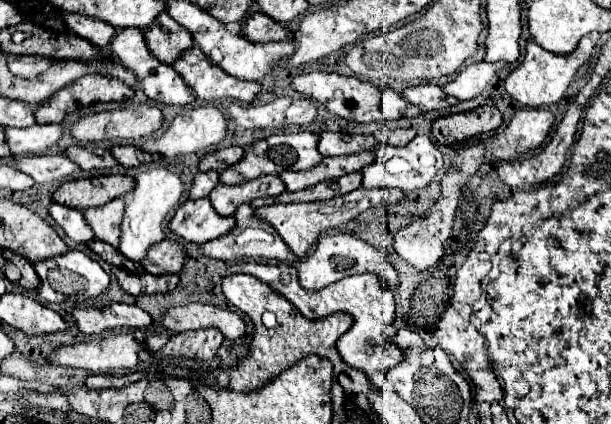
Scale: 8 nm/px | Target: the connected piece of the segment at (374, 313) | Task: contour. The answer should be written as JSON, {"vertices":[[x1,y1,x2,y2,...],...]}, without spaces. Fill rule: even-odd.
{"vertices":[[236,262,236,264,228,266,228,274,252,274,252,276,256,276,258,280,268,284,272,290,276,290,280,296,284,296,288,302,292,302,306,318,324,318,332,312,352,314,354,326,338,340,338,352,346,364,366,372,366,376,374,382,384,378,388,374,388,370,402,360,400,348,392,342,392,338,396,336,396,330,392,326,392,322,394,322,394,296,388,290,388,286,374,274,348,276,348,278,342,278,342,280,338,280,338,282,334,282,322,290,314,290,314,292,304,290,298,284,296,270,288,264,280,264,278,272,276,272,276,266,272,266,272,264],[282,274,288,274,290,282,282,284,282,288,278,288,278,276,282,276]]}

